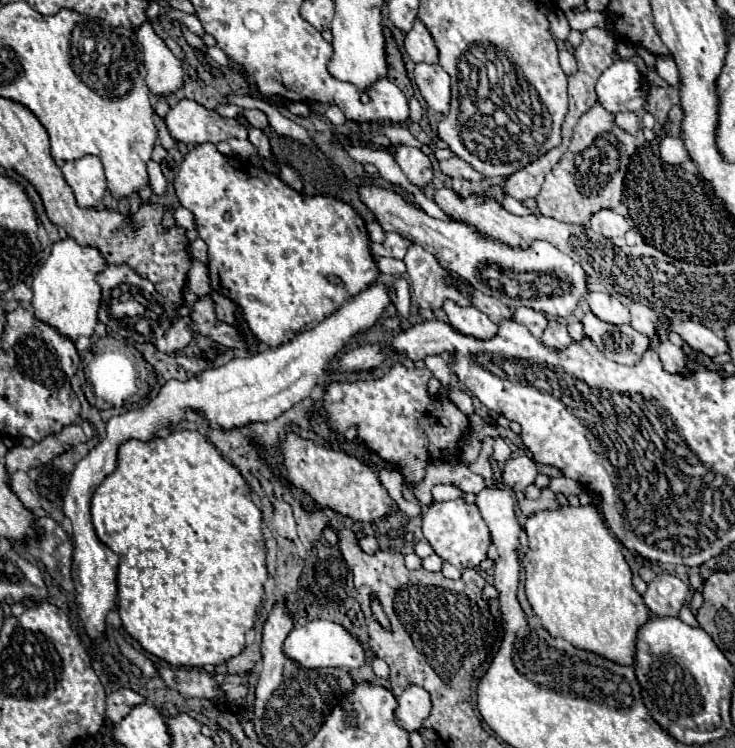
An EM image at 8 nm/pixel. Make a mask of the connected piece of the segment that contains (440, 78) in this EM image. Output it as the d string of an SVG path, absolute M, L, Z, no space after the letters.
M416 64L414 68L414 82L420 90L420 94L424 96L426 104L440 112L446 114L448 112L448 104L450 104L450 76L448 72L438 66L438 64Z

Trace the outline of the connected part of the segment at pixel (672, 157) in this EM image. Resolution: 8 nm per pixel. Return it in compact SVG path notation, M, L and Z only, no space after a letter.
M664 136L660 140L660 156L664 162L672 164L672 166L680 166L682 162L690 162L690 156L684 148L682 138L672 138L672 136Z

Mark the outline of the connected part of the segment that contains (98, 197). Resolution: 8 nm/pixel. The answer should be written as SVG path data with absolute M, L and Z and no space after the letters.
M82 156L62 164L62 174L68 186L74 190L80 208L92 208L102 202L106 192L104 166L98 156Z

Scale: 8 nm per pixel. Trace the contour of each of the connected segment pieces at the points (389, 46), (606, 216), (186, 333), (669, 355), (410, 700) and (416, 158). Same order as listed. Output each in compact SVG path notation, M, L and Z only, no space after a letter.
M386 30L386 56L388 56L388 80L394 82L394 84L398 84L398 88L402 88L402 92L408 98L412 98L414 96L414 90L412 90L412 84L410 84L410 80L406 76L402 54L400 54L398 44L392 38L390 30Z
M598 210L594 216L590 216L588 228L610 238L612 234L620 234L626 230L626 218L622 218L620 214L612 212L612 210Z
M190 316L180 318L176 324L170 326L170 330L166 330L164 340L166 340L166 352L176 352L182 350L190 344L190 340L194 338L194 330L190 330Z
M662 340L660 346L658 346L658 356L664 364L664 370L670 372L670 374L678 374L684 370L684 364L686 364L686 358L684 358L684 352L674 346L670 340Z
M408 686L402 696L398 696L396 720L406 732L416 732L422 728L424 718L430 714L430 694L420 686Z
M400 144L394 152L394 158L396 162L400 164L402 172L408 176L408 180L418 186L422 192L424 188L432 182L432 164L430 164L430 158L418 150L418 148L412 148L412 146L404 146Z

